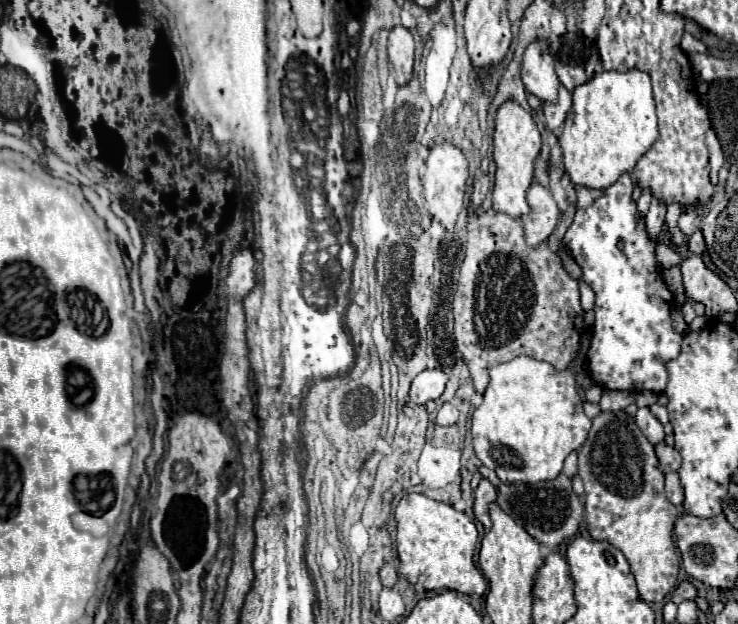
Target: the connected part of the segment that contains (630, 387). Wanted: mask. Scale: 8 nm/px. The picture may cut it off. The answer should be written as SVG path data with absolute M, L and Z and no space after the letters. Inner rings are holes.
M621 175L619 181L617 181L615 185L611 185L611 187L605 189L605 195L603 195L601 199L595 199L589 207L581 207L581 209L577 209L575 219L573 219L571 227L567 229L565 241L567 241L567 247L571 249L571 253L573 253L575 261L577 261L577 265L579 265L581 271L583 271L583 281L585 281L585 283L595 291L595 323L593 323L591 343L589 343L587 361L585 361L585 369L587 369L589 377L591 377L595 383L599 383L601 387L611 389L611 391L617 389L617 391L639 393L639 391L649 389L649 391L661 393L661 391L665 389L665 385L667 385L667 369L665 369L663 361L675 359L675 357L679 355L683 335L677 333L677 331L673 329L673 325L671 325L671 301L673 301L673 295L671 295L671 291L667 289L667 285L663 283L663 279L661 279L661 267L659 267L659 263L657 263L657 259L655 259L655 247L657 247L657 241L651 241L651 239L647 237L647 233L645 233L645 221L637 221L637 205L633 203L631 195L633 195L633 181L631 181L629 175ZM619 239L623 239L623 243L625 243L623 249L617 247L617 241L619 241Z

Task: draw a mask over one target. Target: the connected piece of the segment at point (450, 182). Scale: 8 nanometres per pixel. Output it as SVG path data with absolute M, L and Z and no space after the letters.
M451 143L435 145L429 151L427 163L425 163L425 175L423 175L423 191L425 191L425 207L431 213L433 219L437 219L447 231L453 231L457 215L465 201L467 191L467 177L469 177L469 163L461 149L457 149Z

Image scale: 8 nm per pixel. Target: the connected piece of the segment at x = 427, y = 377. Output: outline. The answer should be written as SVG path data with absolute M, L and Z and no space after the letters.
M431 369L431 371L421 371L409 389L409 399L411 403L429 403L441 397L441 393L445 391L445 383L447 383L447 375L441 369Z

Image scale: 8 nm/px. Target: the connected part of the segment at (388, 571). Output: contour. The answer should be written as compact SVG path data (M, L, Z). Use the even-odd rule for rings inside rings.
M383 565L381 571L379 571L379 577L381 577L381 583L385 587L395 587L395 583L397 583L397 569L393 565Z

